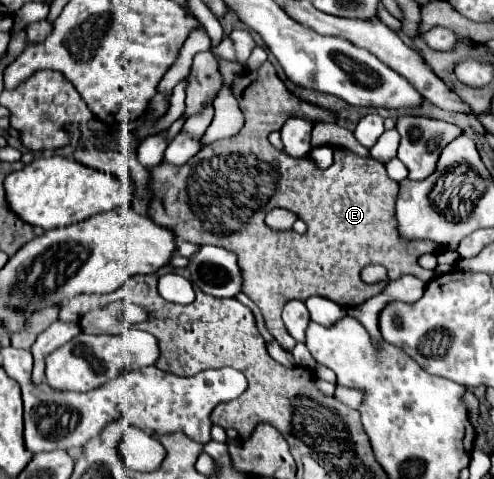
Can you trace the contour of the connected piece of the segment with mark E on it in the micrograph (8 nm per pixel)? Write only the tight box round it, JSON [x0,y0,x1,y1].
[149,61,439,351]

